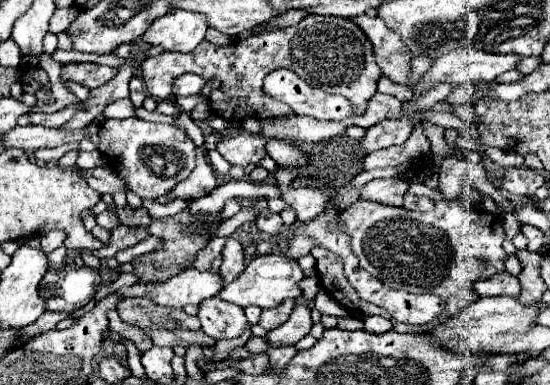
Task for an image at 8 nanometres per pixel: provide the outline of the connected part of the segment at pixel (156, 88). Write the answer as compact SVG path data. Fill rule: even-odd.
M306 16L296 26L262 32L226 46L202 42L188 54L162 52L158 56L146 58L142 62L142 80L148 88L148 94L156 100L168 100L172 82L184 72L198 74L206 82L220 80L222 88L214 88L210 92L210 110L214 114L228 122L240 118L266 120L295 115L286 104L268 98L262 92L264 76L278 68L290 68L310 86L344 96L350 100L356 114L366 112L366 104L376 94L376 84L382 76L382 70L378 68L372 54L372 44L354 22L338 16Z

